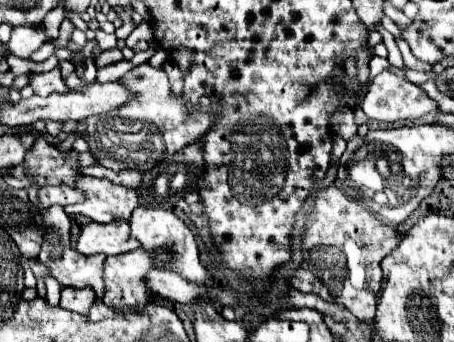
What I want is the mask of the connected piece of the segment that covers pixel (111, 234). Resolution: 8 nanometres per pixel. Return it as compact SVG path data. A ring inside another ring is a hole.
M92 221L84 227L76 245L76 249L84 255L94 255L94 253L116 255L116 253L134 251L138 247L140 243L130 237L128 221L112 221L108 225Z

